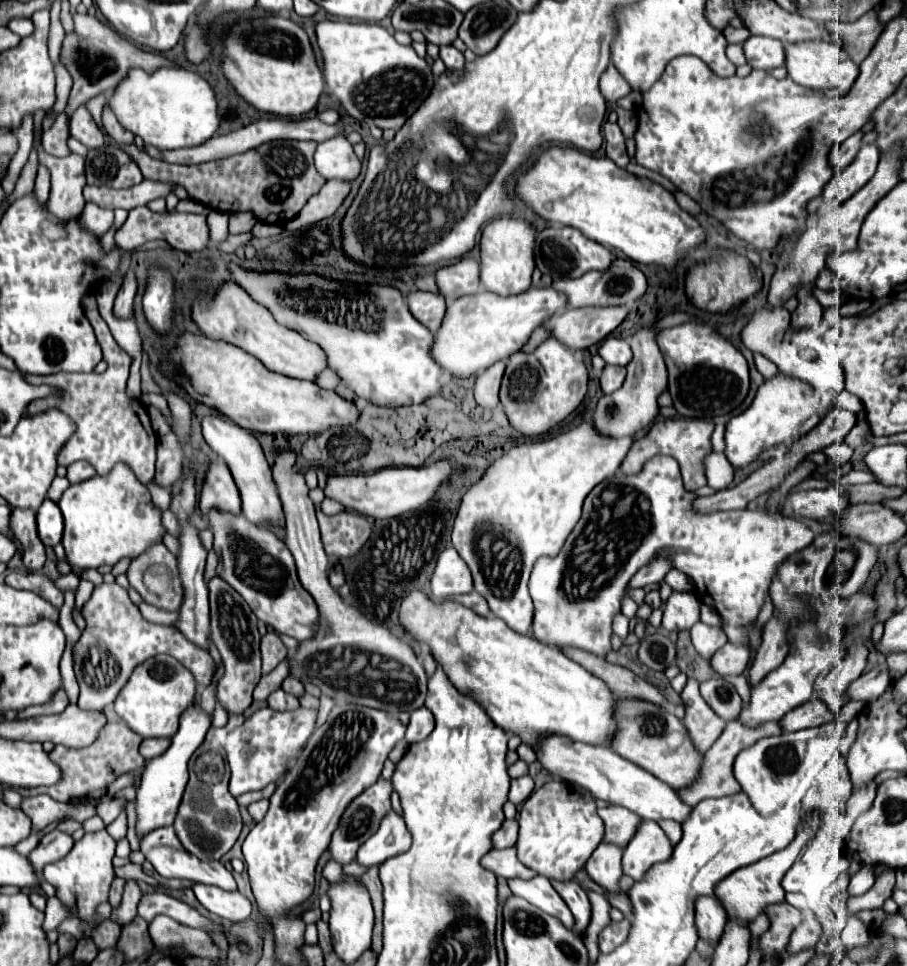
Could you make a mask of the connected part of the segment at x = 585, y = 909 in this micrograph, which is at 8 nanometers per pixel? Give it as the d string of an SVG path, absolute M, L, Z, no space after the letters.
M552 882L552 886L558 890L558 894L564 898L564 902L568 904L568 908L572 910L574 918L576 918L576 932L584 932L586 926L590 924L590 916L592 916L592 906L588 900L586 890L576 882Z

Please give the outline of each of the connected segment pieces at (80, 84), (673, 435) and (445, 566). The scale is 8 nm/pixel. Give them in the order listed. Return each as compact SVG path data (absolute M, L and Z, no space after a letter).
M74 14L74 32L64 36L60 60L74 80L68 104L64 108L64 114L68 116L68 120L72 118L72 112L78 106L82 106L84 102L88 102L90 98L94 98L102 92L112 90L126 76L126 72L130 68L144 68L144 70L152 72L160 66L174 66L172 62L168 62L162 56L156 56L156 54L136 48L132 42L128 42L120 34L116 34L112 28L104 26L98 18L88 16L88 14Z
M666 418L666 420L658 420L652 424L652 428L648 430L648 434L644 434L642 438L638 438L630 452L626 454L620 470L624 474L638 474L644 466L646 460L658 456L658 454L666 454L678 460L680 470L682 470L682 478L684 478L684 488L694 492L702 486L706 486L706 476L704 476L704 458L710 452L710 436L715 425L712 420L704 420L704 418Z
M446 548L436 564L432 576L432 596L434 598L448 598L454 594L468 594L474 590L472 574L466 562L454 548Z

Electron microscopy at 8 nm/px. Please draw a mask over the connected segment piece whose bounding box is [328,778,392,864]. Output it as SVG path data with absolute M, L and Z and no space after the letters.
M380 778L376 784L372 784L368 790L364 790L358 798L354 798L350 802L350 806L346 808L346 812L344 812L344 816L340 820L338 830L332 836L330 848L328 848L330 854L332 854L332 860L338 860L342 864L348 864L348 862L354 860L354 854L358 852L358 846L362 846L378 830L382 818L392 810L390 794L392 794L392 782Z

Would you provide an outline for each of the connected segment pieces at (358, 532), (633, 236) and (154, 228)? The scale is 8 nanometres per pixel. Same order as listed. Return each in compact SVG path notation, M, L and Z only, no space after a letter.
M316 506L316 514L320 516L322 544L330 556L336 554L336 558L350 558L370 536L370 522L358 512L344 510L340 514L326 516Z
M570 146L542 148L538 160L532 166L526 166L516 176L514 194L540 218L556 222L560 226L578 228L586 238L600 242L606 248L620 250L628 258L644 264L652 262L652 264L662 264L664 268L674 268L676 262L680 260L680 252L694 248L696 242L702 242L706 236L704 228L688 212L684 212L676 204L674 196L660 184L648 178L632 176L624 168L618 168L610 158L594 158Z
M138 206L130 210L130 216L124 222L124 226L116 230L114 242L118 248L134 250L148 240L166 240L172 248L182 252L200 252L210 244L210 230L206 224L206 216L202 214L178 214L178 212L158 214L158 212L152 212L148 206Z

